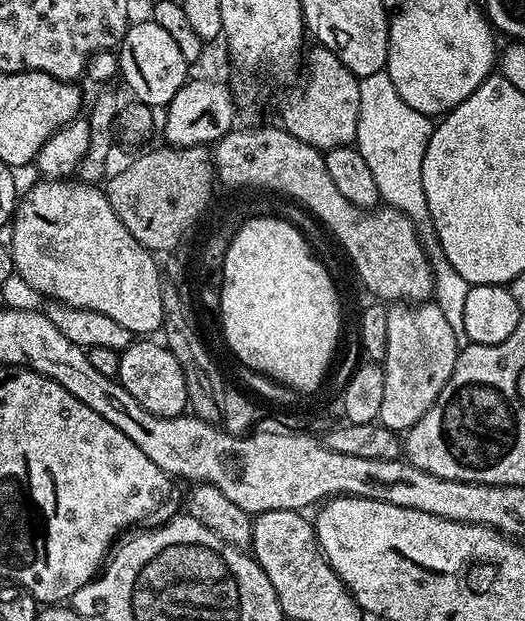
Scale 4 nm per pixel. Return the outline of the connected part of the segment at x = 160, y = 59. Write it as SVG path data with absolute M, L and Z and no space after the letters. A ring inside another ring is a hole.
M151 20L134 21L130 25L129 31L121 41L119 53L121 53L119 74L122 79L125 77L126 84L124 83L124 85L128 87L131 94L131 89L133 89L132 97L136 101L145 102L148 106L168 107L179 92L179 88L183 88L190 77L190 63L185 61L183 52L179 52L175 39L164 28L159 28L159 24L155 24Z

